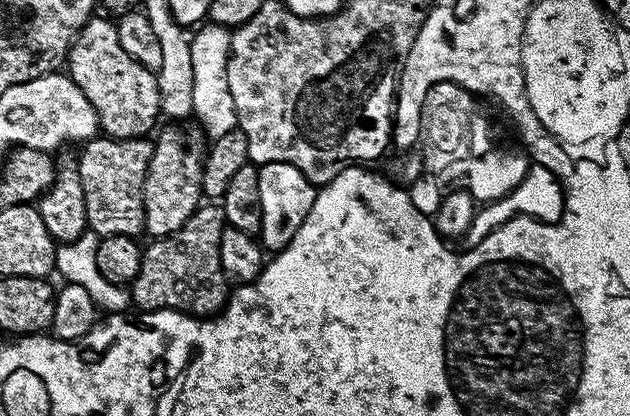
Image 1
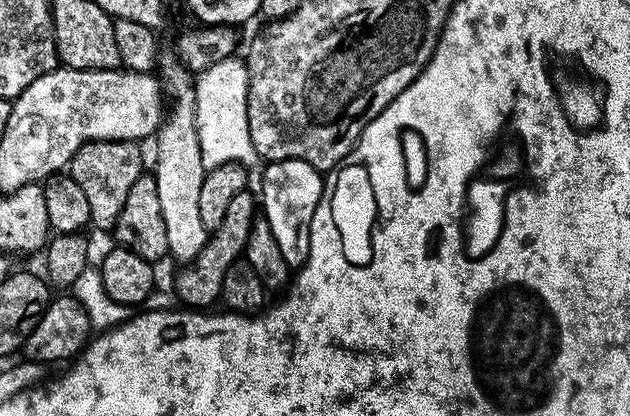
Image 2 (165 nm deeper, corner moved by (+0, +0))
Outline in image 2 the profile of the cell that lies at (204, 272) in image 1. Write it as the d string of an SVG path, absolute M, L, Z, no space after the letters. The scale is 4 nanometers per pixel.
M245 190L232 198L222 224L210 232L206 246L200 251L198 258L179 269L174 293L181 305L192 310L208 310L213 307L212 303L220 300L222 278L226 278L226 270L230 270L230 266L244 256L244 248L258 212L257 197L253 193L252 197L250 193L251 191Z

